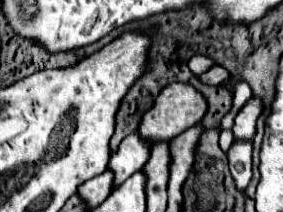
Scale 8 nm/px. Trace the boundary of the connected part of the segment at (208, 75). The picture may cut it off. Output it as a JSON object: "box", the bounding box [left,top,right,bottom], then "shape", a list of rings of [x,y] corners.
{"box":[200,65,230,85],"shape":[[[214,65],[212,69],[208,69],[206,73],[200,75],[200,81],[206,83],[206,85],[222,85],[224,81],[228,81],[228,77],[230,77],[228,69],[224,69],[220,65]]]}

